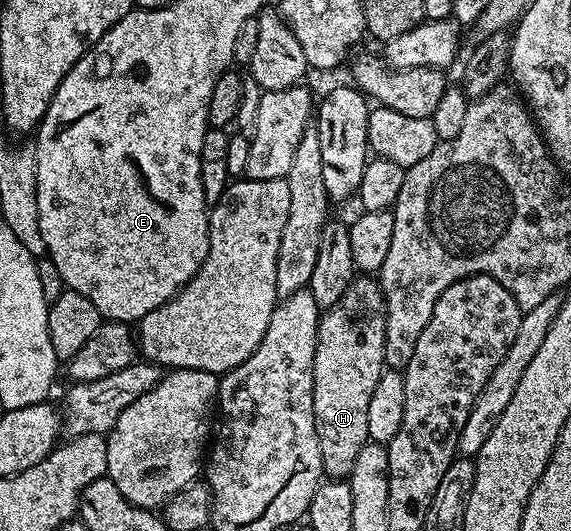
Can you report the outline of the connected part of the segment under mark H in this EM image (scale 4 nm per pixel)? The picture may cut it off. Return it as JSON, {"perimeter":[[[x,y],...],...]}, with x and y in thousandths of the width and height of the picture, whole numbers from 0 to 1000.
{"perimeter":[[[629,518],[592,571],[560,595],[548,669],[548,782],[566,893],[578,904],[613,896],[627,851],[646,829],[646,750],[674,693],[676,591],[662,527],[650,518]]]}

